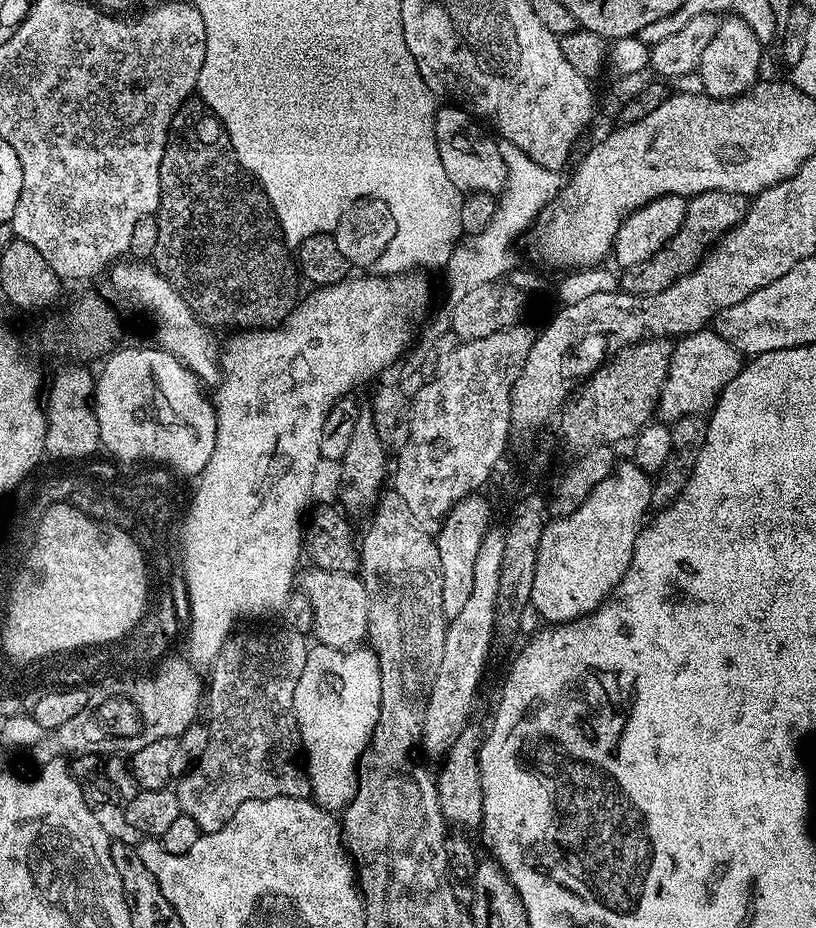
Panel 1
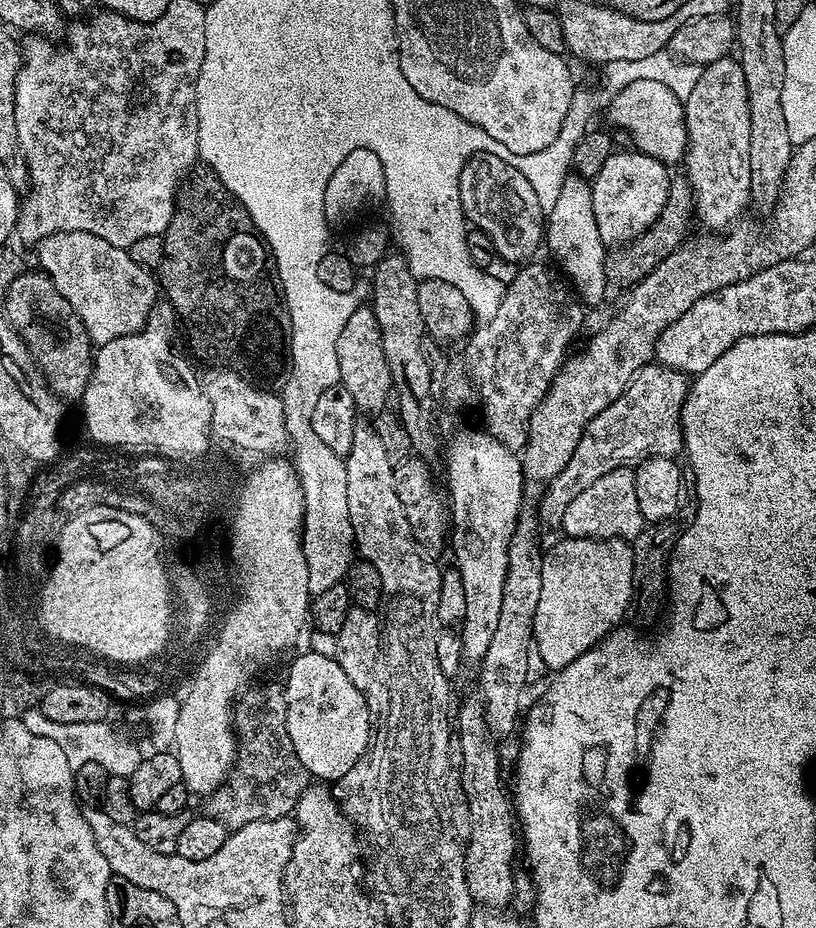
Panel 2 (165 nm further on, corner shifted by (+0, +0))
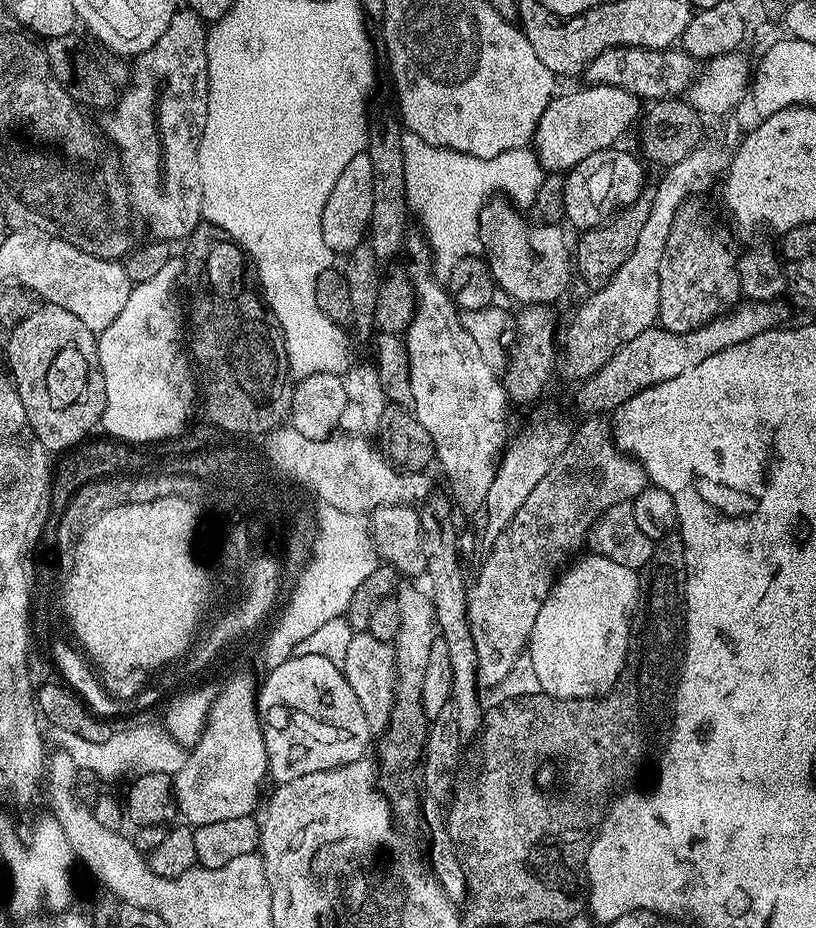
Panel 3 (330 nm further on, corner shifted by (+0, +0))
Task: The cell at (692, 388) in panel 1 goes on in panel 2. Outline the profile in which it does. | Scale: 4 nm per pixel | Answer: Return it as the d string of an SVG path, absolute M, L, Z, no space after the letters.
M649 362L637 370L620 397L586 426L578 446L574 446L574 454L570 454L570 462L566 462L563 470L543 489L538 500L539 519L559 525L570 502L574 502L590 482L598 482L598 478L610 474L610 470L635 465L649 456L679 457L684 452L680 411L689 387L690 380L685 373L665 368L659 362Z

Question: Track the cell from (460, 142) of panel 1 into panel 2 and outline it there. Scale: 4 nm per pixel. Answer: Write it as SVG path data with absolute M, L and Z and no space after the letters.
M480 152L469 158L460 175L460 201L465 221L492 240L501 260L531 261L545 243L546 211L527 175L515 168L511 159Z

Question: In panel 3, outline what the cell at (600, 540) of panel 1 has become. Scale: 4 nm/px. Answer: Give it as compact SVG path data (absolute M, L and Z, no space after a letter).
M588 554L585 560L579 560L565 567L552 585L542 610L538 610L538 619L534 622L526 649L526 660L532 663L532 672L540 683L537 684L539 691L555 700L573 702L607 697L616 687L626 664L628 636L632 633L632 613L636 611L636 599L640 593L637 569L618 566L618 562L595 554Z

